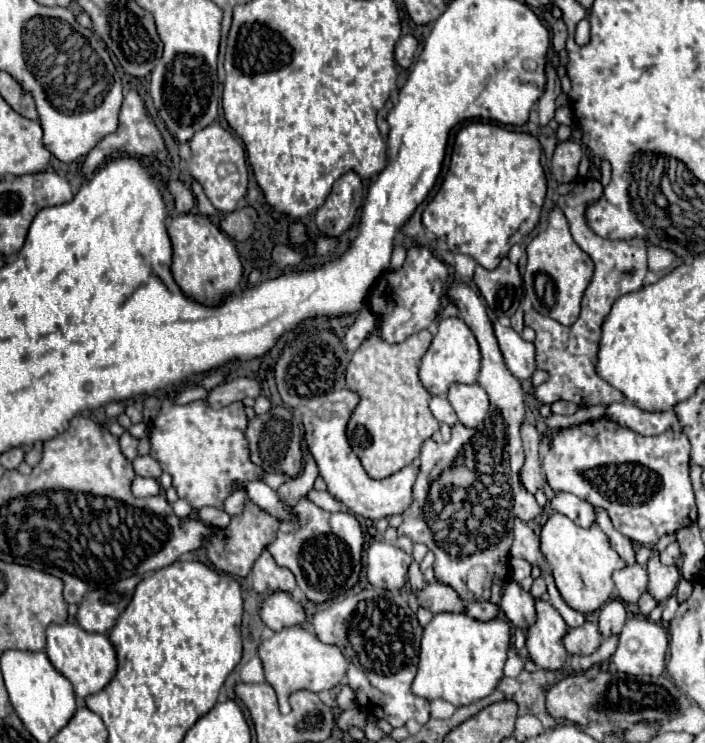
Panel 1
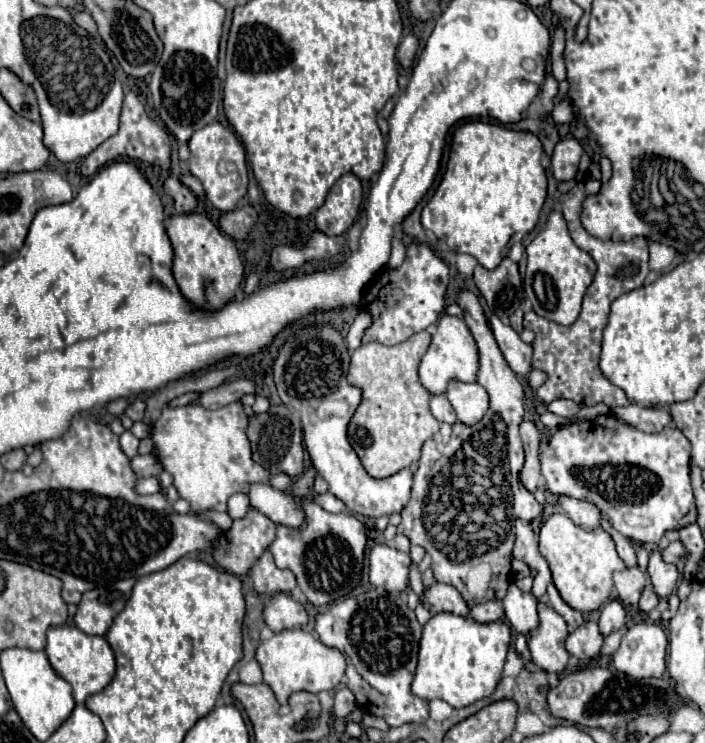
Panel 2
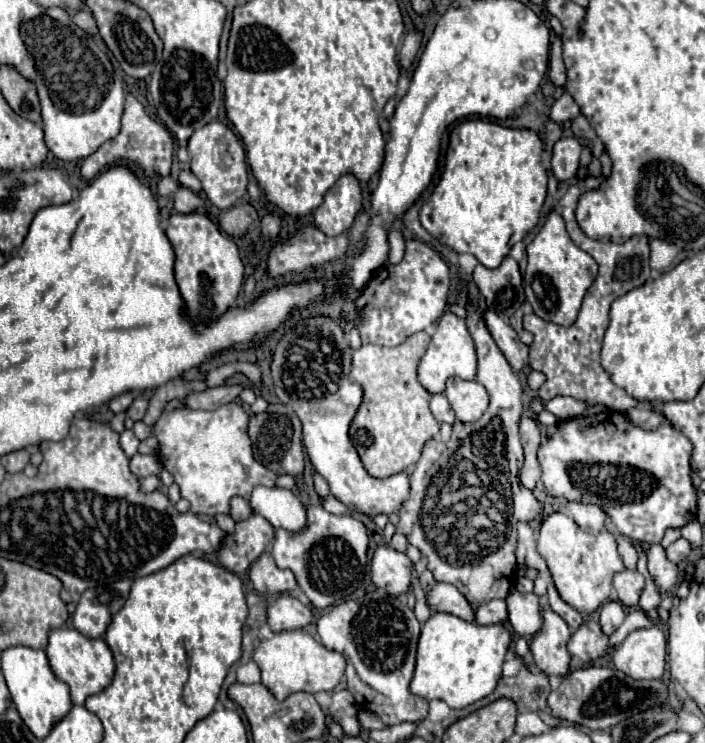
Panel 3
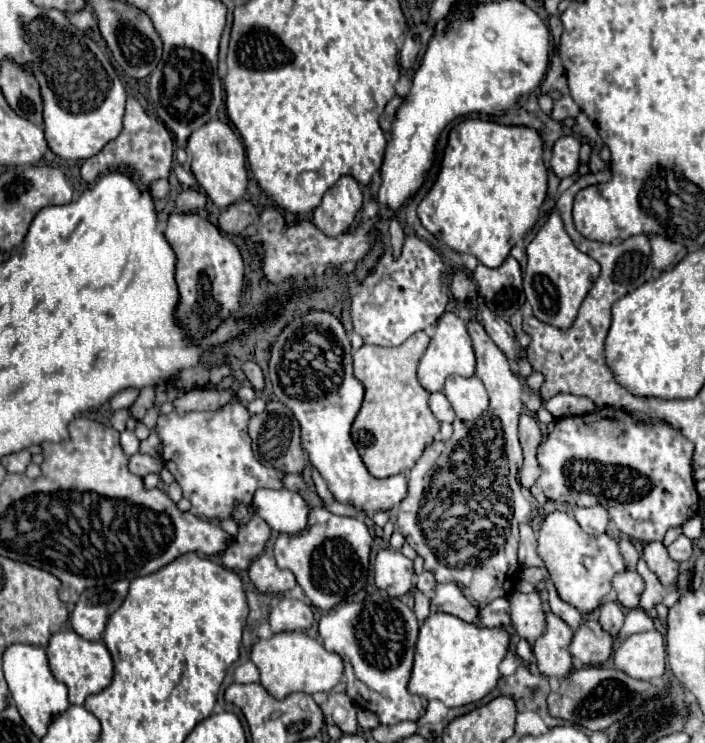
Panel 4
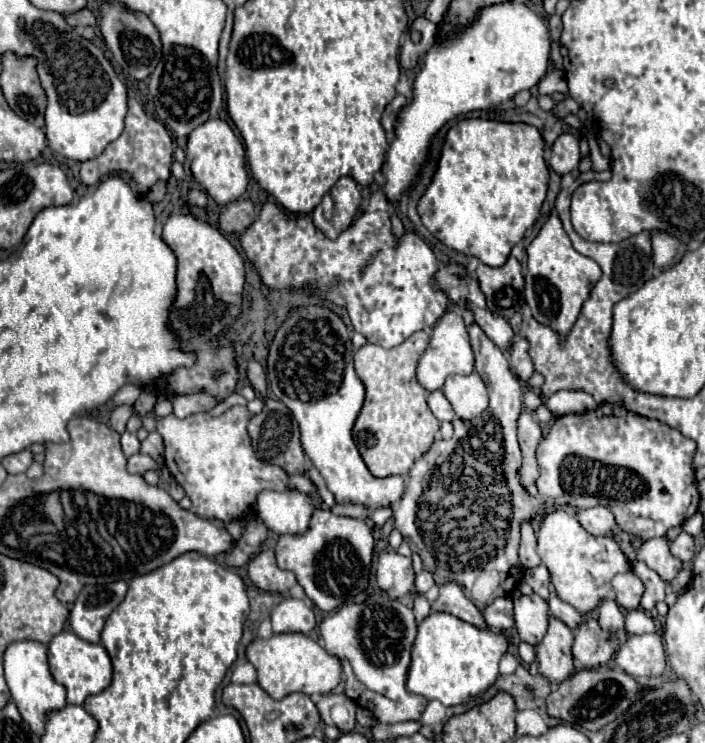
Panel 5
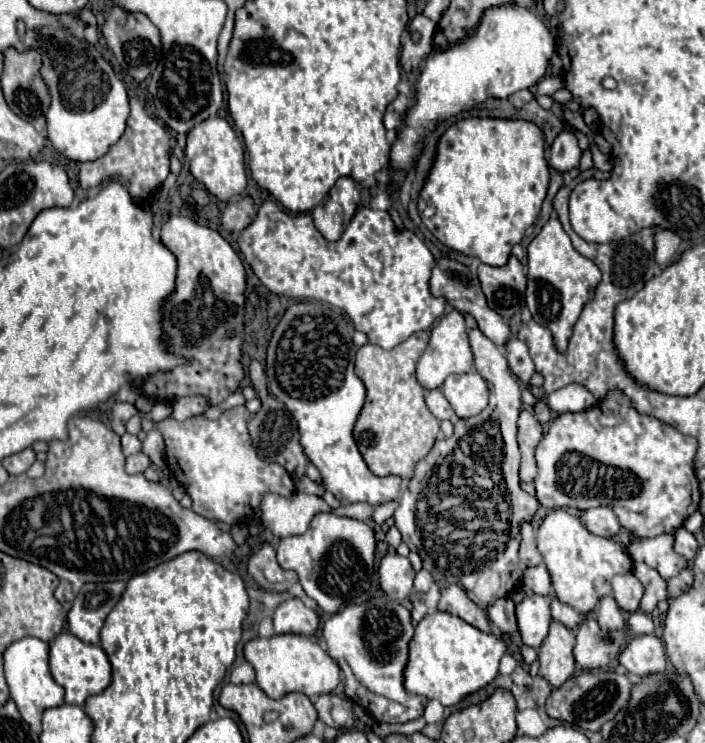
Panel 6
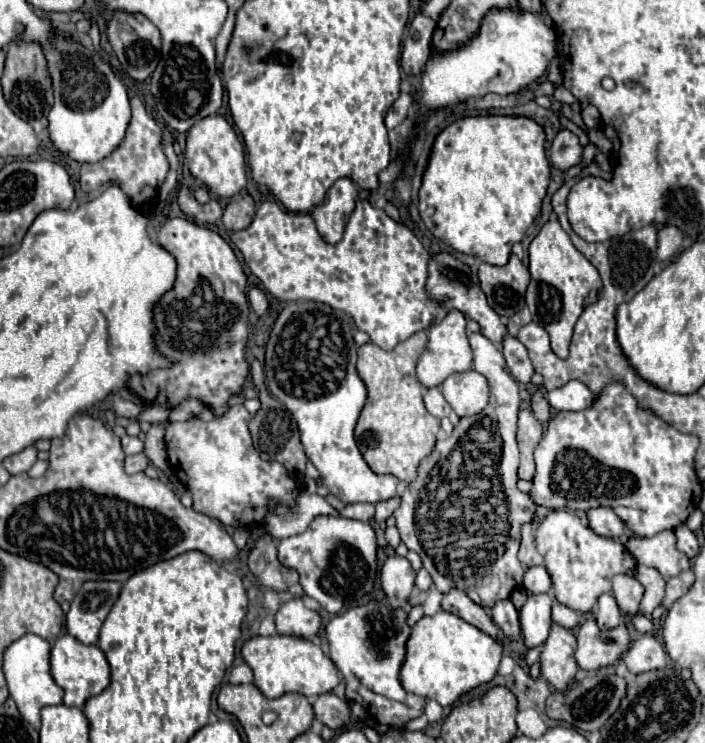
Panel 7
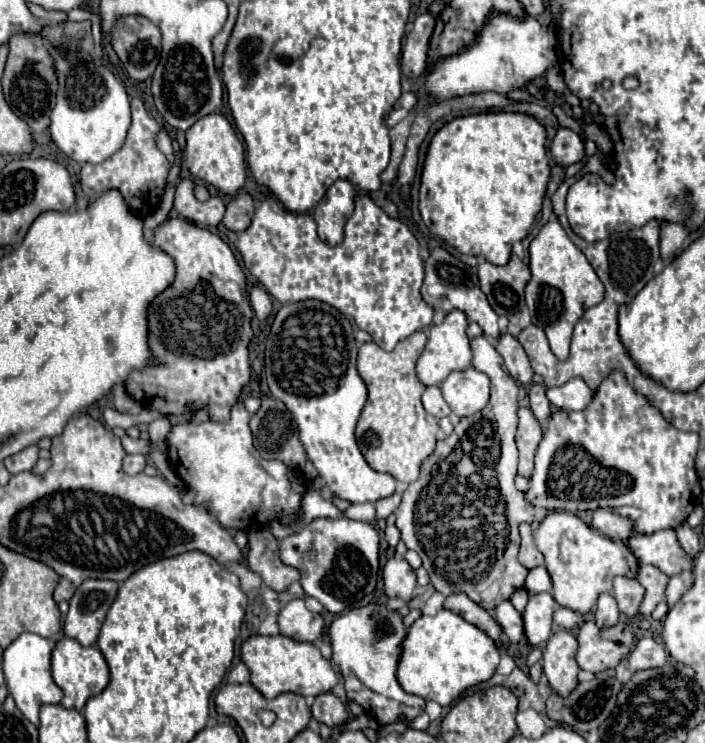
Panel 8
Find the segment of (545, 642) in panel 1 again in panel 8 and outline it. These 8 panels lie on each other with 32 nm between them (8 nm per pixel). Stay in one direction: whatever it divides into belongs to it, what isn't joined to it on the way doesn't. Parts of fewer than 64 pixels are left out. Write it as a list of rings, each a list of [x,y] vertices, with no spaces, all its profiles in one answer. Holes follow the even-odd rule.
[[[560,628],[556,630],[542,652],[542,672],[554,692],[568,696],[568,692],[578,684],[578,664],[576,664],[576,638],[572,632]]]

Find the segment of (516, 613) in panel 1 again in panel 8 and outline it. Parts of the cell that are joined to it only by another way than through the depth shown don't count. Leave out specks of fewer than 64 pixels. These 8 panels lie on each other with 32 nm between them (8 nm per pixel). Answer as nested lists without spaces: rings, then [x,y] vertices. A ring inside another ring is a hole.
[[[550,592],[530,596],[530,600],[522,612],[524,636],[530,646],[544,644],[548,640],[548,636],[552,634],[554,606],[556,606],[556,602]]]

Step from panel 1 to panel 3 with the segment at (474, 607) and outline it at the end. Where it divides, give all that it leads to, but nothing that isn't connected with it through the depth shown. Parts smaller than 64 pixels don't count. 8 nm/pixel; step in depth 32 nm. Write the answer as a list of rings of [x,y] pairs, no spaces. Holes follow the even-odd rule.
[[[490,600],[474,608],[474,620],[478,624],[506,624],[508,614],[504,608],[504,600]]]

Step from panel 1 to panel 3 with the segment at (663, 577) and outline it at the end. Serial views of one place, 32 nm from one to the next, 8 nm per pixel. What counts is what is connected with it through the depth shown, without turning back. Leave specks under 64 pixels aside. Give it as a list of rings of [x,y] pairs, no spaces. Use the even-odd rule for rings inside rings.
[[[654,544],[648,550],[648,572],[652,574],[660,592],[670,592],[678,584],[678,566],[664,556],[664,548],[660,544]]]

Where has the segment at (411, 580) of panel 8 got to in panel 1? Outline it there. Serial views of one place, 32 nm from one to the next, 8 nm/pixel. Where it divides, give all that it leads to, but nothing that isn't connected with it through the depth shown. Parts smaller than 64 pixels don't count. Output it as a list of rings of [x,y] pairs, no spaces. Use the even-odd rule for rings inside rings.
[[[374,542],[368,552],[368,582],[374,588],[388,588],[388,590],[400,590],[406,582],[406,572],[412,562],[412,556],[404,550],[386,544],[386,542]]]

